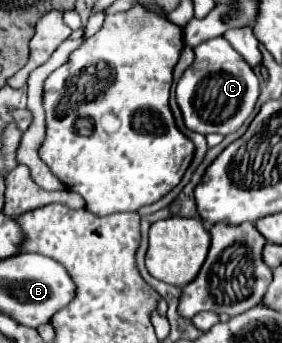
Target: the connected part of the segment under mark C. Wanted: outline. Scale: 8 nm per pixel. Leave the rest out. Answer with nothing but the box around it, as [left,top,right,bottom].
[177,38,259,134]

